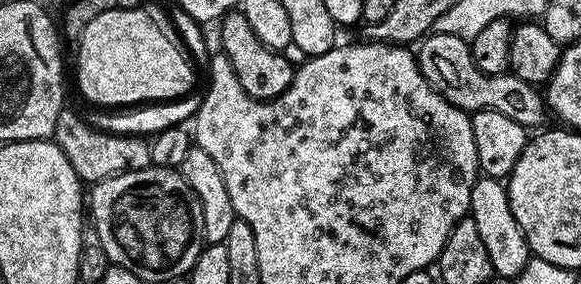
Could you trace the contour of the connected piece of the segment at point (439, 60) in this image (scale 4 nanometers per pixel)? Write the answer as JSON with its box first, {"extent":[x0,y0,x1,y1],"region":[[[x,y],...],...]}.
{"extent":[417,31,549,130],"region":[[[432,31],[424,36],[417,44],[417,59],[421,74],[425,74],[428,82],[449,103],[462,108],[468,114],[481,110],[497,110],[497,114],[506,114],[513,118],[513,122],[528,130],[538,129],[538,124],[549,116],[544,97],[536,85],[527,84],[514,74],[490,76],[477,70],[471,57],[470,43],[453,34]]]}

